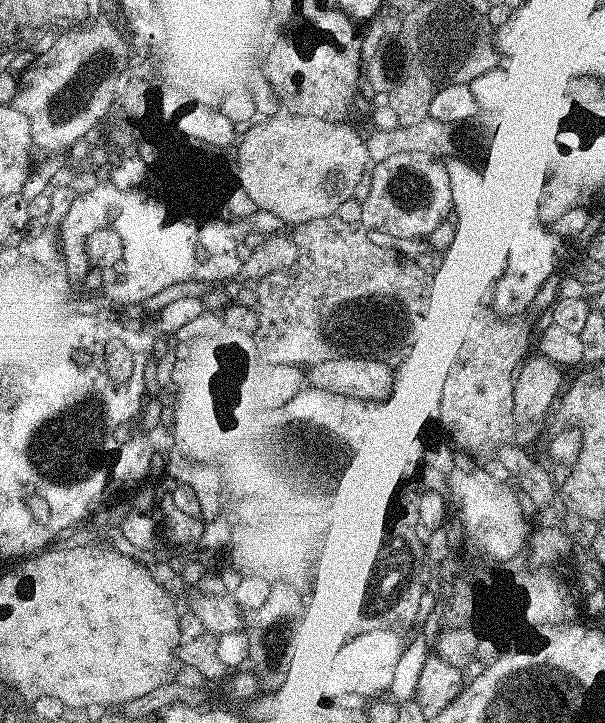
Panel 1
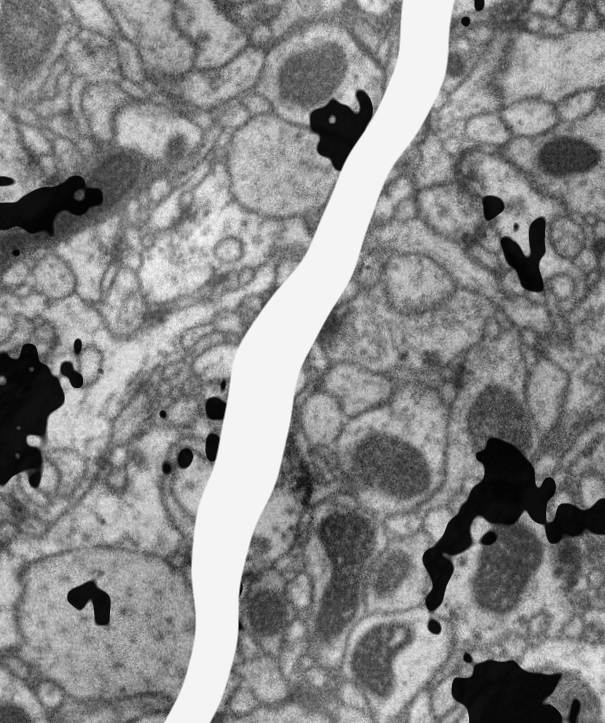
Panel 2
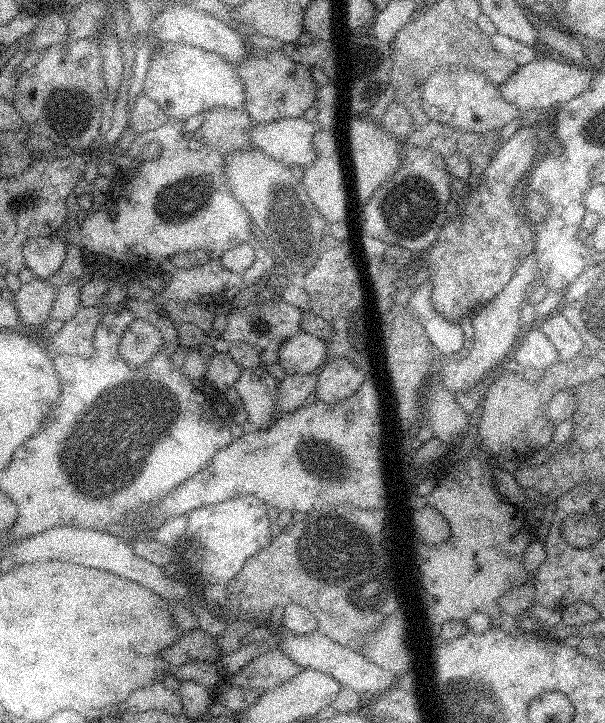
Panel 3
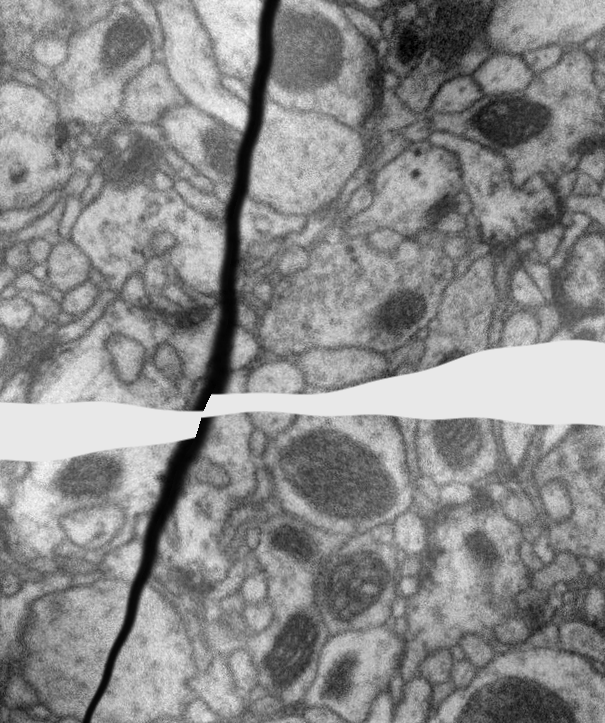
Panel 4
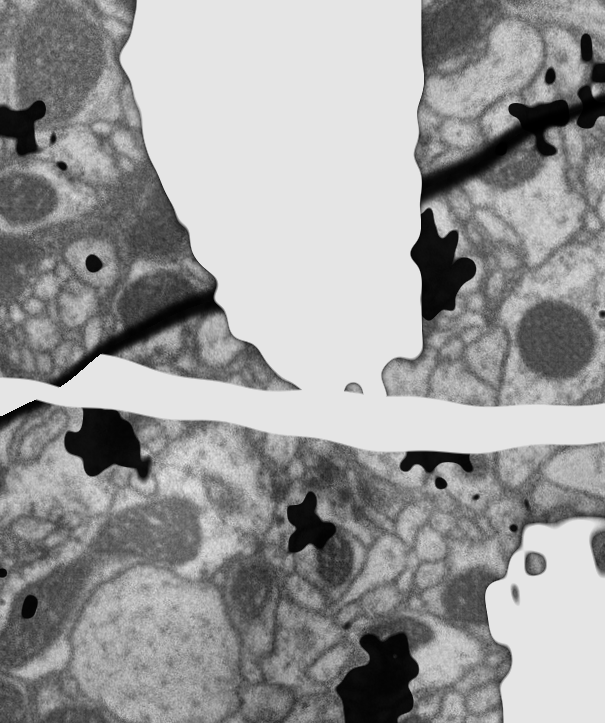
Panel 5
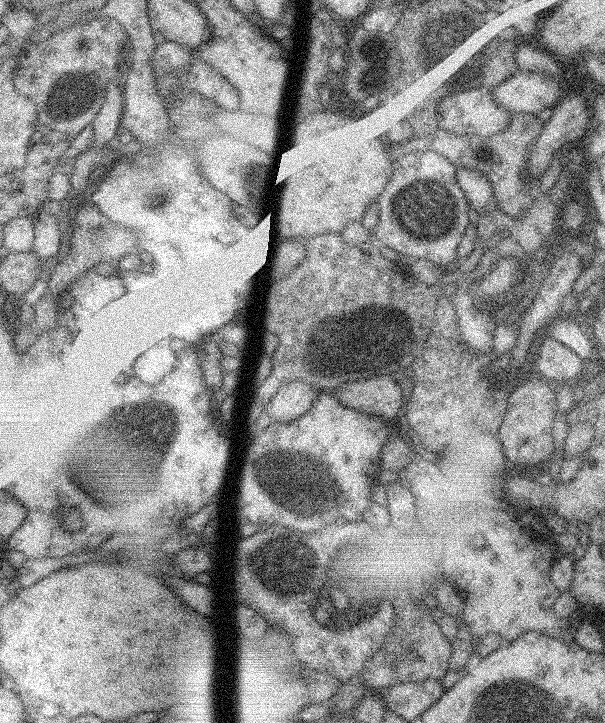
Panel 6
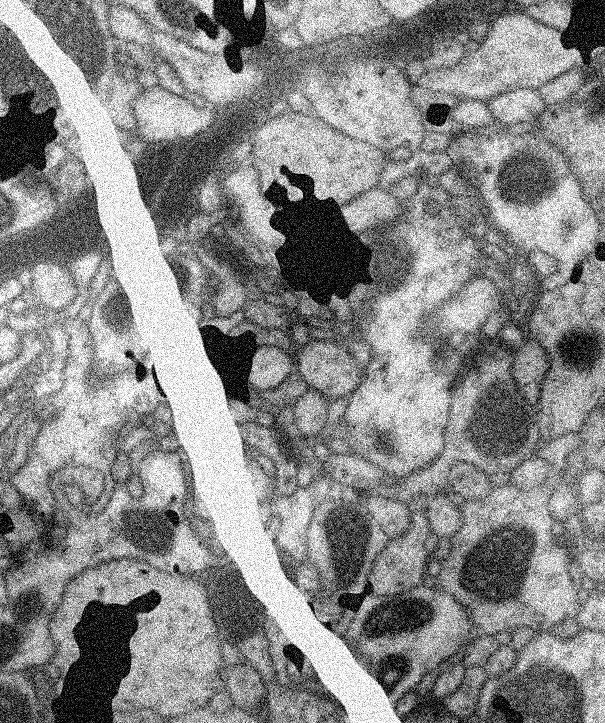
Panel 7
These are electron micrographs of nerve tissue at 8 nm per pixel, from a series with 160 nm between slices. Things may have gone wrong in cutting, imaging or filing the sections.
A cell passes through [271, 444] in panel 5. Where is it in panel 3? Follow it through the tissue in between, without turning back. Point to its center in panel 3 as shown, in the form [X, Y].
[340, 379]

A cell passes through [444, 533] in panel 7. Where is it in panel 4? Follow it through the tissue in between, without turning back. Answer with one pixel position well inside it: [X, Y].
[411, 534]

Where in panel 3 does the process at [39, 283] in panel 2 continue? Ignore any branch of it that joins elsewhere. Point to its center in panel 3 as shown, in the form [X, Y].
[35, 301]

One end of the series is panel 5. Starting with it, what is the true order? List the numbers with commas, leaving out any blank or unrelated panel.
5, 7, 2, 4, 1, 6, 3

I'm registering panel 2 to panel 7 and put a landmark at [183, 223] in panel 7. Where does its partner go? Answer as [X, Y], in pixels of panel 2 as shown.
[146, 227]

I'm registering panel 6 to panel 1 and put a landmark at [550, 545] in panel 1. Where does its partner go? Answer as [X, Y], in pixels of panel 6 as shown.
[541, 558]

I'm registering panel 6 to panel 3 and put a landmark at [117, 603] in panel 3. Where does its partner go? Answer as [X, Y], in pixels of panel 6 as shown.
[140, 613]

